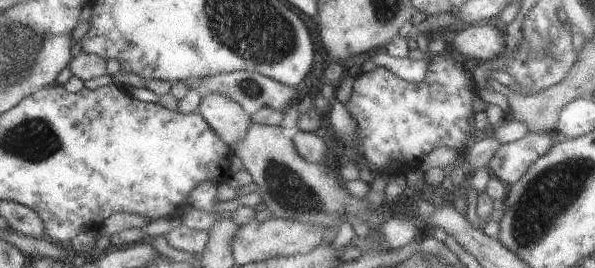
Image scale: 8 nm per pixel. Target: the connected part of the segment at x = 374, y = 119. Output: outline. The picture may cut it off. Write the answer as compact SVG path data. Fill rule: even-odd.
M449 50L444 54L430 56L424 81L409 82L400 79L385 67L378 67L370 72L362 72L355 77L352 94L346 101L346 109L357 123L358 147L366 163L378 173L391 173L389 164L392 161L401 163L407 168L418 169L424 156L437 147L452 147L463 152L477 137L476 129L470 125L470 117L475 115L472 105L478 97L479 86L473 74L464 69L466 57L456 51Z

